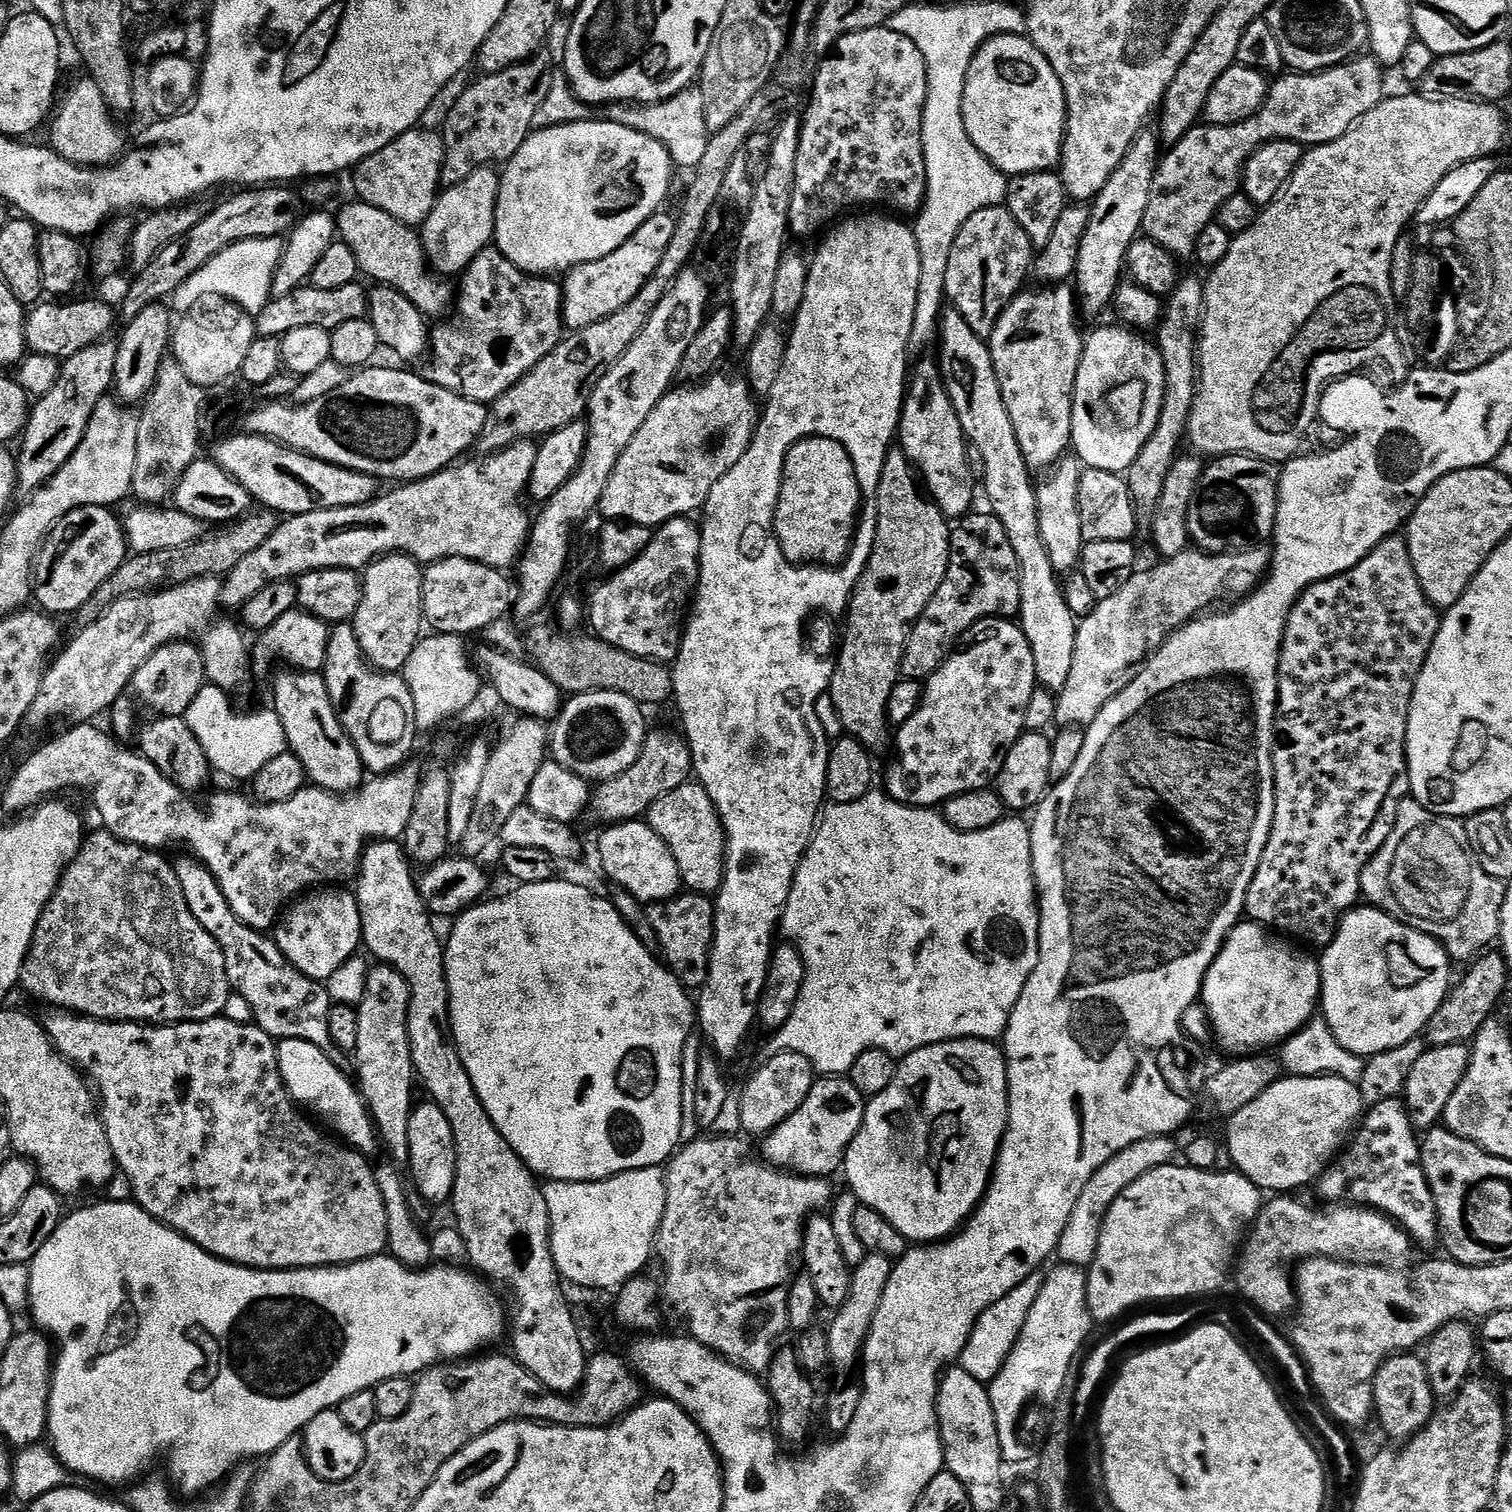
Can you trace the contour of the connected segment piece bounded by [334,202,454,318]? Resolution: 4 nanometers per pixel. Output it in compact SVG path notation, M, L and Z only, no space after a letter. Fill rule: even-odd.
M363 202L355 203L346 205L340 213L336 212L334 217L339 239L346 246L350 246L350 250L354 250L354 258L358 262L360 272L376 280L372 282L377 285L406 294L406 298L410 298L410 302L418 306L418 310L425 318L440 316L447 308L451 309L454 304L453 285L451 288L448 285L451 283L445 282L439 275L430 274L430 265L424 256L424 243L420 240L419 231L415 227L398 222L398 218L390 218L390 214L386 214L386 210L378 210L378 206L370 206Z

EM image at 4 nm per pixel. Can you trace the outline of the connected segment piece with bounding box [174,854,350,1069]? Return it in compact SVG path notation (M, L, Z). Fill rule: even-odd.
M184 854L180 861L175 861L174 867L182 894L186 894L186 906L190 906L190 914L194 914L194 918L198 918L198 922L202 922L204 929L218 942L226 958L226 974L231 991L246 998L253 1011L255 1024L277 1041L310 1042L327 1052L333 1064L347 1069L349 1057L342 1049L333 1047L330 1036L328 1019L334 1001L327 987L321 981L302 974L289 960L284 959L275 939L263 932L255 932L236 917L234 910L230 910L230 902L226 902L226 894L222 894L222 886L218 886L214 874L210 874L205 864Z

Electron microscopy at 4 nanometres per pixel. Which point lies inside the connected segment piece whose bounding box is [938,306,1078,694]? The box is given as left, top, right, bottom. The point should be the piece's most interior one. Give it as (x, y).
(966, 367)

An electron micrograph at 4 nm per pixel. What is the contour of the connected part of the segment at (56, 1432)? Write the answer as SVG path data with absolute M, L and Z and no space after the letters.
M112 1200L109 1204L92 1204L89 1208L71 1212L61 1219L46 1246L42 1246L32 1260L28 1270L28 1306L30 1316L36 1319L35 1327L54 1338L58 1345L48 1399L46 1436L49 1441L52 1439L50 1447L69 1473L76 1475L77 1472L100 1484L127 1485L139 1481L145 1475L143 1472L159 1456L164 1456L174 1488L176 1483L175 1491L184 1498L199 1497L204 1494L199 1492L223 1485L237 1471L236 1464L252 1460L255 1456L271 1456L278 1446L282 1446L282 1442L303 1433L304 1427L315 1416L339 1409L343 1400L351 1395L373 1389L377 1384L386 1382L386 1378L416 1378L436 1364L471 1358L481 1350L491 1349L488 1348L491 1344L498 1343L506 1336L505 1301L479 1275L471 1271L463 1272L460 1266L429 1266L417 1270L399 1264L387 1254L381 1254L335 1268L290 1268L286 1272L269 1272L262 1268L227 1264L168 1228L161 1220L154 1219L135 1202L127 1204L124 1200Z

